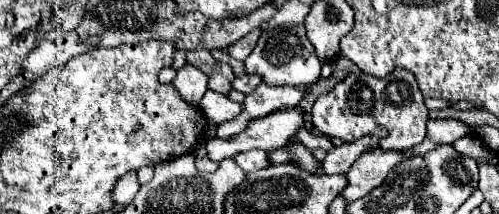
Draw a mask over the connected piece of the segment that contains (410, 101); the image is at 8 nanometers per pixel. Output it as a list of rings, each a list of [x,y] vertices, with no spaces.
[[[395,69],[387,77],[379,79],[369,73],[347,75],[329,93],[321,95],[313,105],[313,125],[331,137],[343,141],[355,141],[363,135],[377,135],[383,149],[407,151],[425,139],[425,123],[429,119],[423,95],[413,73]]]

